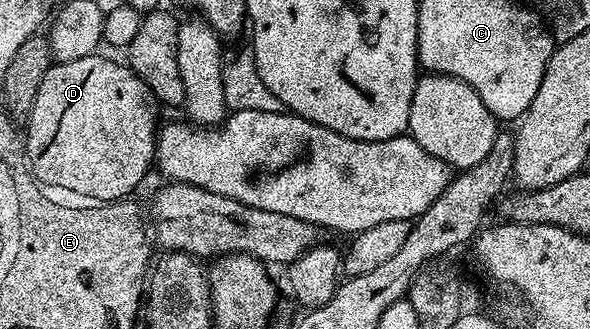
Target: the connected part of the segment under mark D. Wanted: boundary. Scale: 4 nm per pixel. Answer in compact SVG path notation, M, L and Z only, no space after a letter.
M102 53L80 57L76 61L68 61L67 63L55 62L48 69L48 73L44 73L44 81L40 81L36 101L32 105L28 122L25 124L25 126L27 125L26 131L24 127L26 157L29 159L30 168L34 172L34 178L39 184L45 185L47 188L59 187L62 191L71 191L74 195L83 195L86 198L83 200L86 201L112 203L133 196L130 194L141 185L142 178L149 173L150 167L152 171L152 164L156 159L156 136L160 130L160 118L158 119L157 110L159 111L159 108L156 106L155 97L148 89L148 85L144 85L142 78L125 62L117 63L114 59L105 59Z

